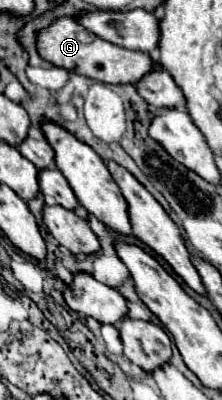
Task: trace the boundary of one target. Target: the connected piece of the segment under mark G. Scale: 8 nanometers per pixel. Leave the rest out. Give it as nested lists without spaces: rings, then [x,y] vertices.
[[[60,16],[48,28],[42,28],[40,32],[36,32],[36,50],[46,62],[58,68],[64,68],[68,72],[88,76],[106,84],[136,84],[152,68],[150,54],[120,48],[112,42],[106,42],[94,36],[92,32],[88,32],[84,26],[80,26],[74,18],[68,18],[68,16]]]

